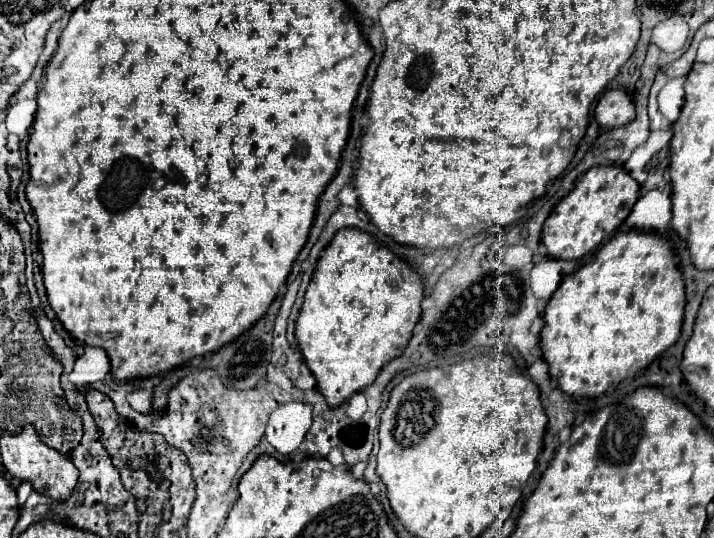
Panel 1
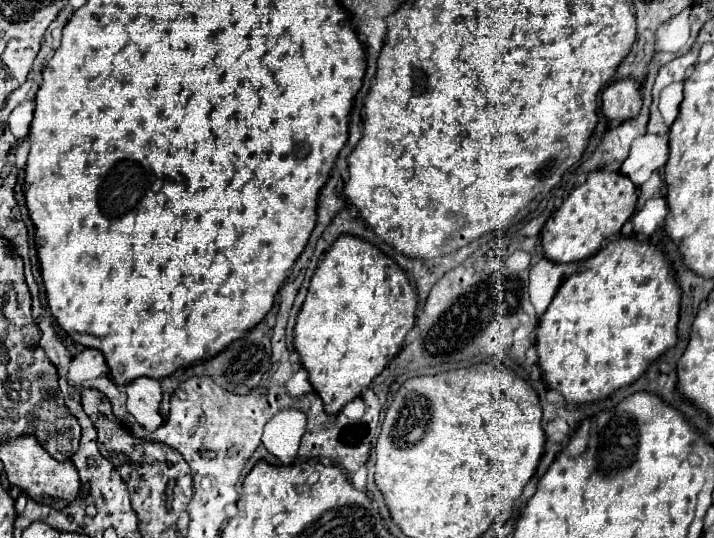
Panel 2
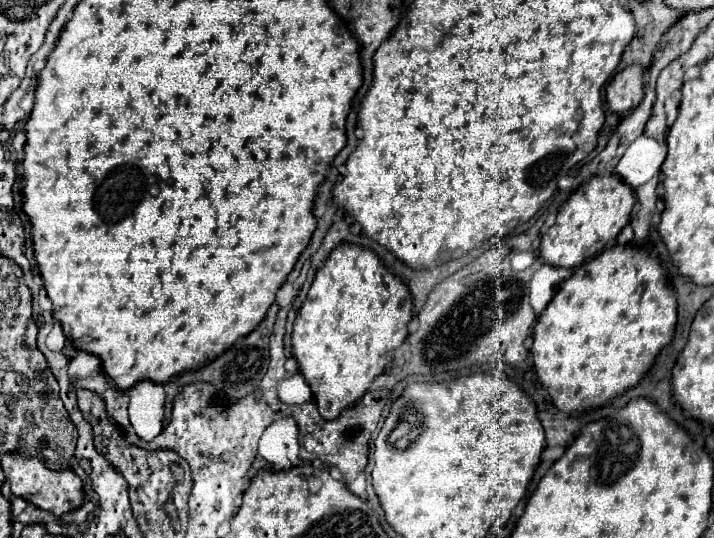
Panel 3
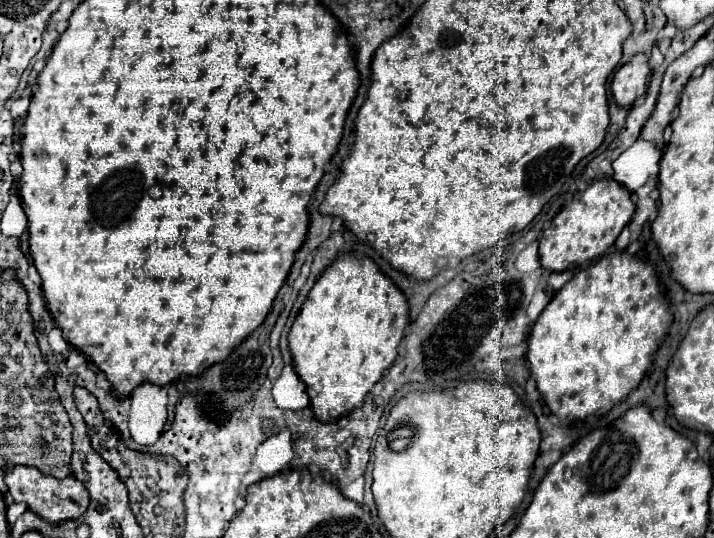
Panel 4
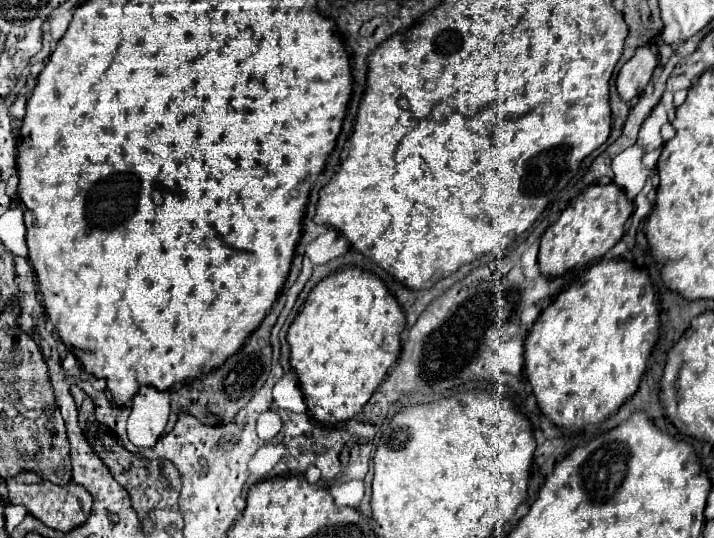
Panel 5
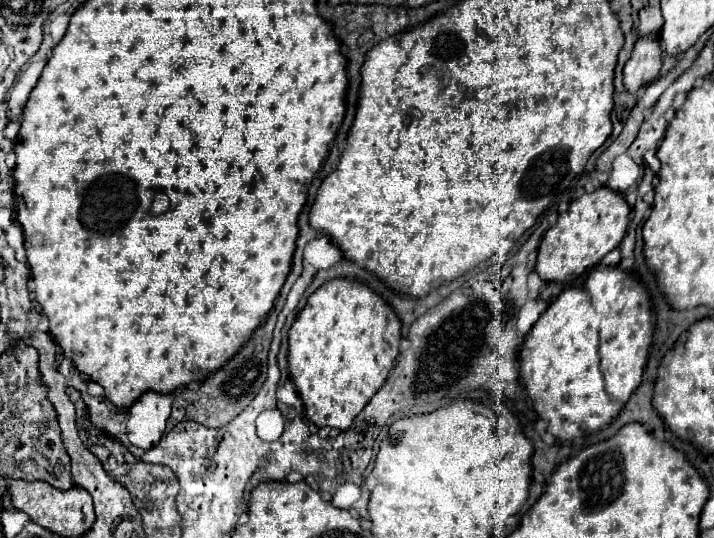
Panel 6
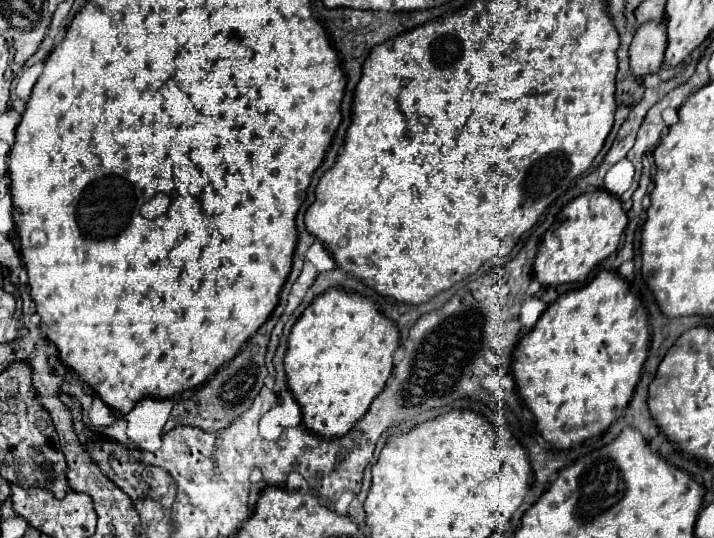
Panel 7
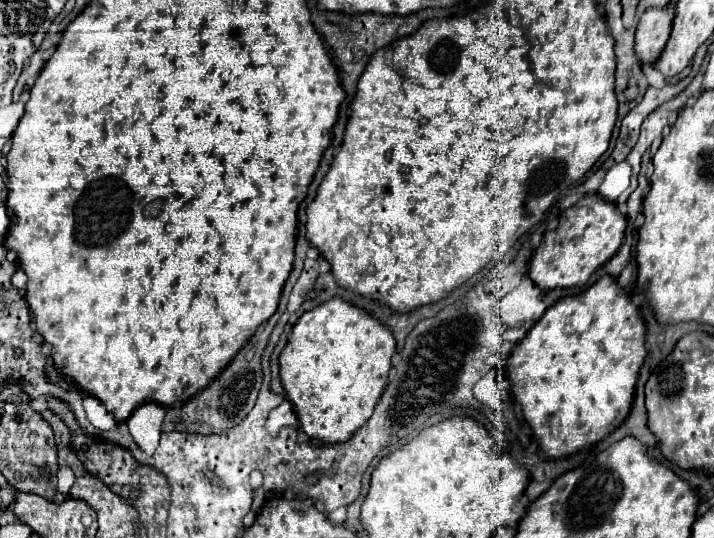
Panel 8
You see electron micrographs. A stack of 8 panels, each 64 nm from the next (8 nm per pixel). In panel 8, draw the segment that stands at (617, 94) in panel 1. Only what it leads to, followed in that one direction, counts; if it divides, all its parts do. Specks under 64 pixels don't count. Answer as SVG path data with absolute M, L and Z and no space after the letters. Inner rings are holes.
M672 6L662 10L648 10L640 18L636 28L636 44L634 54L640 64L656 64L660 52L664 50L672 26Z

